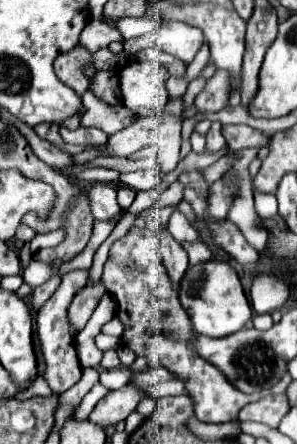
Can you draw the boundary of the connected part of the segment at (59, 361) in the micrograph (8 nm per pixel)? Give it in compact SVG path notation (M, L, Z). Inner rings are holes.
M79 270L63 276L57 292L37 312L37 338L39 338L41 356L45 360L43 378L47 380L49 388L55 394L69 390L71 386L75 386L81 380L81 364L79 364L79 358L75 352L75 340L73 340L73 336L69 332L69 324L67 324L67 306L73 300L75 292L79 292L85 286L85 280L87 280L87 272L79 272Z

